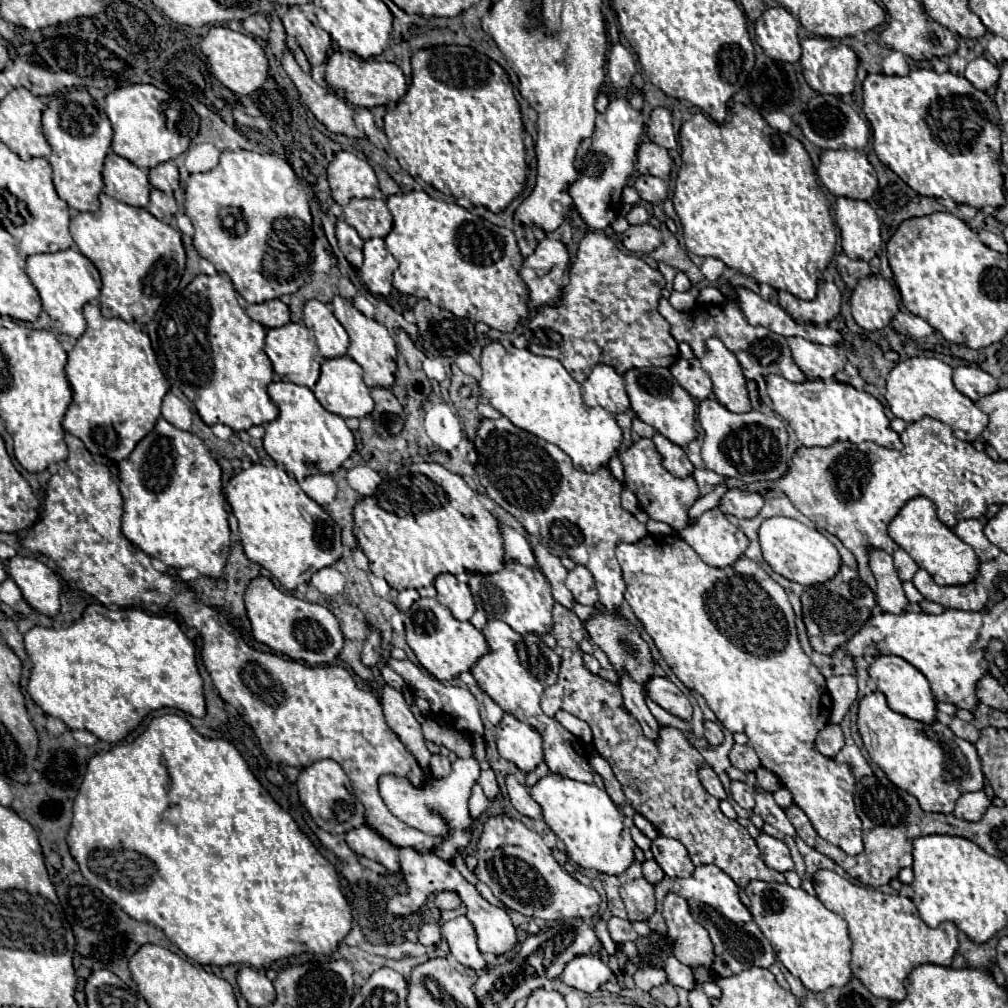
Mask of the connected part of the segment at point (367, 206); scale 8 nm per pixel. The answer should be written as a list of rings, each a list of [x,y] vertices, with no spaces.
[[[380,198],[350,200],[350,204],[344,208],[342,220],[352,226],[362,240],[370,240],[374,236],[384,238],[392,230],[392,214],[386,202]]]

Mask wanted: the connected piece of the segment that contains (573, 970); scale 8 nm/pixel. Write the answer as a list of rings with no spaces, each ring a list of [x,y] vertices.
[[[590,954],[590,956],[576,956],[572,962],[568,962],[560,980],[572,988],[578,988],[586,994],[592,994],[602,984],[606,984],[610,976],[612,976],[612,972],[600,960],[600,956]]]

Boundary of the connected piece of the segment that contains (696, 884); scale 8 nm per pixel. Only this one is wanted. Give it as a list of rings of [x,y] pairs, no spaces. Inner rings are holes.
[[[714,864],[694,868],[694,872],[688,878],[664,876],[656,884],[656,902],[658,902],[656,912],[646,922],[648,922],[650,930],[656,930],[660,934],[662,940],[660,940],[658,948],[662,952],[668,952],[668,948],[670,948],[670,940],[666,936],[666,924],[662,920],[662,900],[668,892],[678,892],[680,896],[684,896],[688,900],[692,916],[710,932],[710,938],[714,942],[714,952],[716,952],[712,970],[718,976],[734,976],[752,966],[770,968],[770,964],[774,962],[774,950],[772,950],[770,942],[766,940],[762,930],[752,920],[752,914],[748,912],[748,908],[740,902],[740,898],[738,898],[740,888],[734,884],[734,880],[726,872],[722,872]]]

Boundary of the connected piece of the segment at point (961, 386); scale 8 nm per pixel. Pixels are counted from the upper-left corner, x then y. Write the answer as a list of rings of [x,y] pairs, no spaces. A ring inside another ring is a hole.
[[[958,366],[954,368],[954,386],[976,402],[982,396],[988,396],[998,390],[998,380],[978,366]]]

